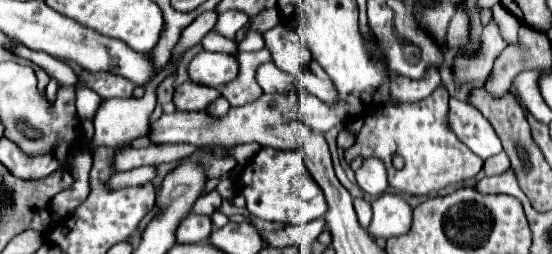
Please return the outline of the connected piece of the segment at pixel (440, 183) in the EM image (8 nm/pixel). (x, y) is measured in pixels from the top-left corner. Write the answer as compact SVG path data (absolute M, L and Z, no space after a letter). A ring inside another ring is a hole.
M437 88L431 96L417 104L381 104L377 112L365 116L355 144L345 150L347 162L355 158L383 160L389 174L389 186L411 196L429 196L449 184L473 178L483 168L483 160L447 130L447 102L449 94L443 88ZM395 154L399 154L405 162L401 170L391 164Z

